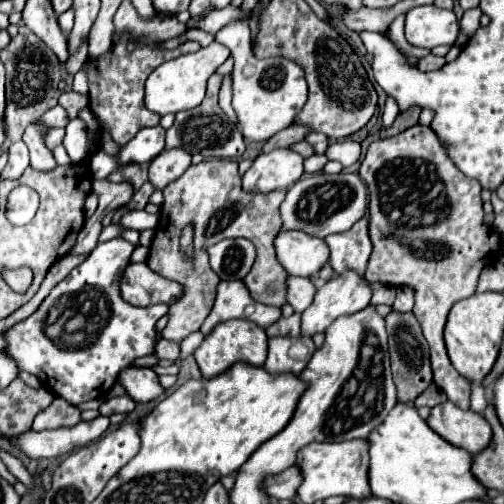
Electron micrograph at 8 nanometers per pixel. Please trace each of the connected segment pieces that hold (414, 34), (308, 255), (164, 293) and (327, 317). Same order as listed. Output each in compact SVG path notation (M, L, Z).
M417 6L405 16L405 36L409 44L435 48L441 44L453 46L459 36L459 20L451 10L437 6Z
M281 232L275 238L275 252L279 264L291 276L315 276L329 260L325 240L307 236L305 232Z
M147 262L129 264L121 280L121 296L133 306L173 304L183 294L183 284L153 272Z
M343 272L343 274L335 276L333 280L325 282L323 286L317 288L313 304L301 314L301 336L311 338L319 332L325 332L339 316L351 316L351 314L367 308L369 300L371 300L371 288L369 288L367 280L357 276L355 272Z

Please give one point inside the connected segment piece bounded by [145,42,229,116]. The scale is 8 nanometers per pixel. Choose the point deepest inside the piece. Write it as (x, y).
(179, 84)

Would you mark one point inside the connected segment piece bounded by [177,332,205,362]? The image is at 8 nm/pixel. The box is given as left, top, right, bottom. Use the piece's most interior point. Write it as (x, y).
(193, 340)

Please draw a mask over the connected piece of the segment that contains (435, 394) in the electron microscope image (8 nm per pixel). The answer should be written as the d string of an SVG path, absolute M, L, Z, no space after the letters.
M431 382L431 384L425 388L425 392L415 400L415 408L421 408L421 406L433 408L433 406L441 404L443 400L447 400L447 398L443 396L443 392L441 392L439 388L435 388L435 382Z

